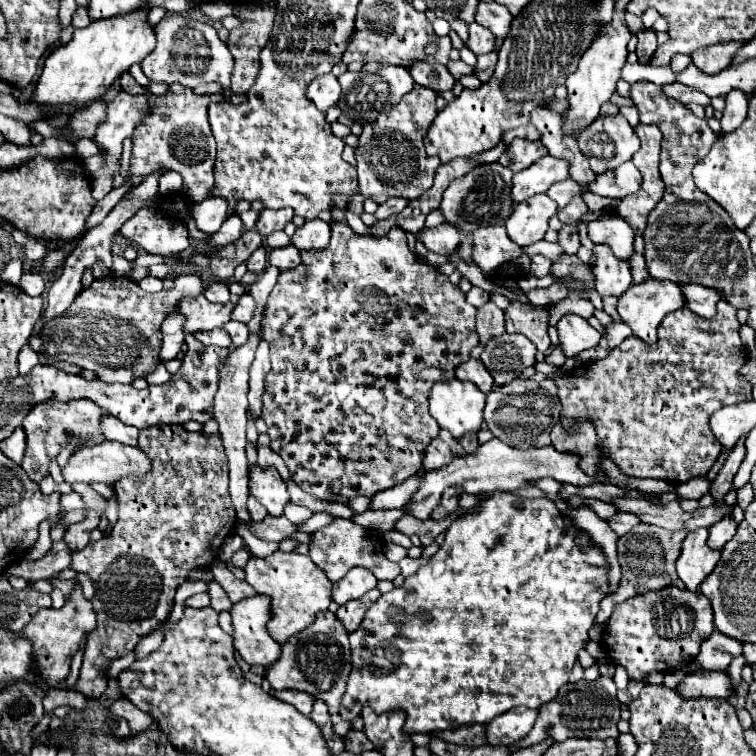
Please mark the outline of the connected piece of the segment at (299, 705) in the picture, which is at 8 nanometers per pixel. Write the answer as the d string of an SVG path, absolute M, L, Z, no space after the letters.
M286 689L286 691L276 691L274 697L280 699L280 701L284 701L284 703L294 705L302 715L310 715L310 711L312 711L314 697L310 697L310 695L304 693L304 691L292 691L292 689Z

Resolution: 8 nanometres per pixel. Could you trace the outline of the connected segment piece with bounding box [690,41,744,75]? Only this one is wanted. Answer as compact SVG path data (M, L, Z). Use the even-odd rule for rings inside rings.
M730 41L730 43L718 43L718 45L710 45L710 47L702 47L702 49L696 49L690 57L692 57L692 63L706 75L716 75L720 71L724 71L726 67L730 67L732 59L736 57L738 49L742 47L744 43L736 43L736 41Z

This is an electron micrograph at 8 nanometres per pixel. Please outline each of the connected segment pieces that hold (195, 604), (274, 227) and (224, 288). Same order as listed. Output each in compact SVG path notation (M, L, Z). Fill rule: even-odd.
M207 592L195 594L185 601L185 606L197 609L208 607L210 606L210 596Z
M290 207L276 209L276 211L262 209L258 215L258 221L256 221L256 229L258 229L258 233L262 233L262 237L268 237L274 231L282 231L284 225L288 221L292 221L292 217L294 217L294 211Z
M216 281L216 283L210 283L204 291L204 295L212 301L212 303L228 303L230 299L230 291L228 291L228 283L222 283L222 281Z

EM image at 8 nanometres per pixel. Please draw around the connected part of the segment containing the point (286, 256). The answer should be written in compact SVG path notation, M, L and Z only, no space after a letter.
M288 245L282 249L272 249L268 255L268 261L270 261L270 265L274 265L280 271L294 269L300 265L300 251L294 245Z

